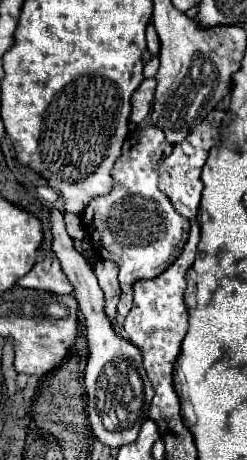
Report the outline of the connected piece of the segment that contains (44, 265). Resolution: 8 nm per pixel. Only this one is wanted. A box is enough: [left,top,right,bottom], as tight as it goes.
[16,259,74,293]

